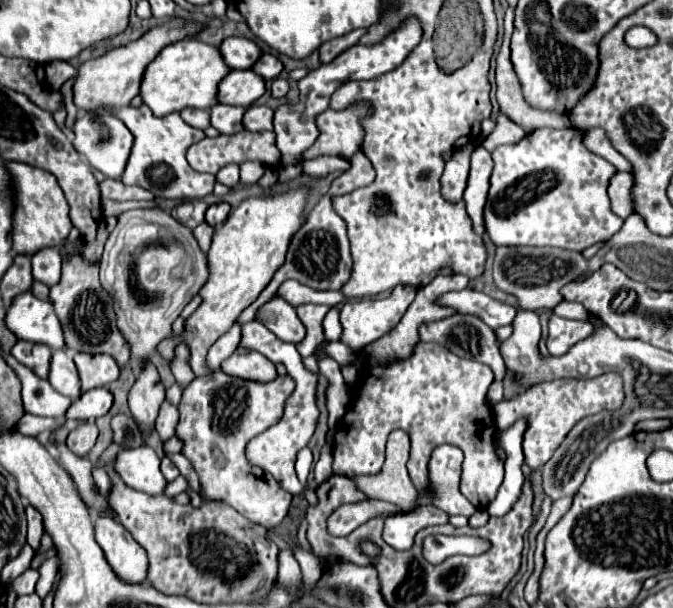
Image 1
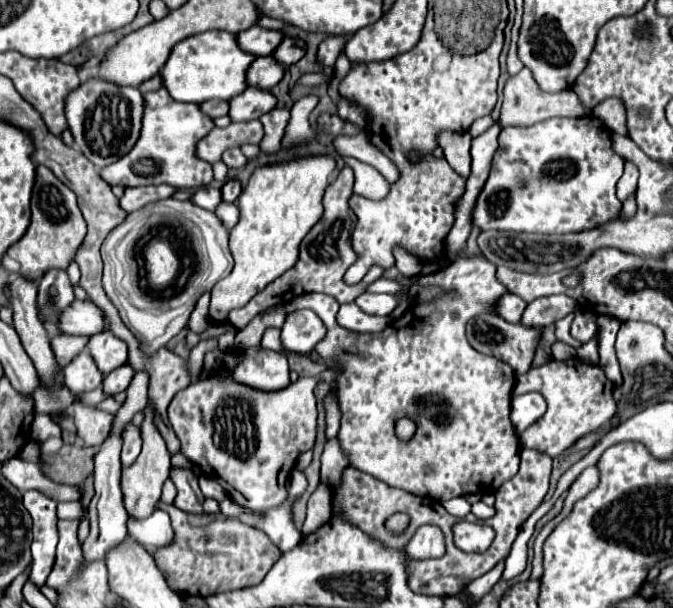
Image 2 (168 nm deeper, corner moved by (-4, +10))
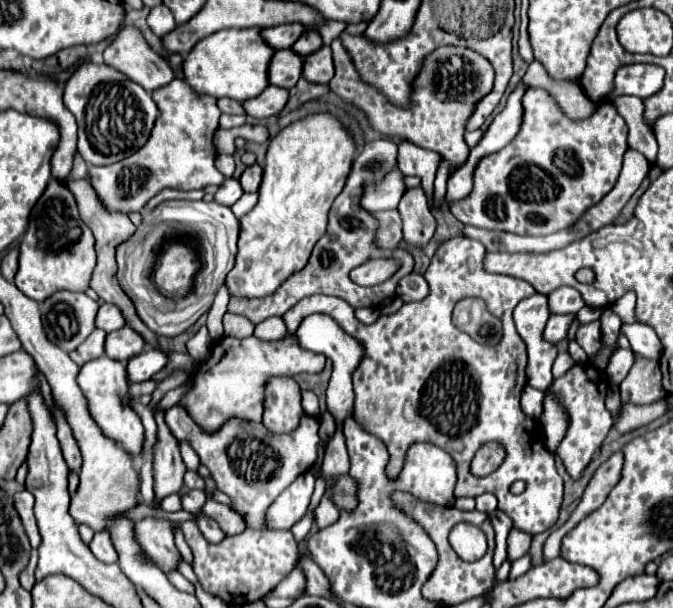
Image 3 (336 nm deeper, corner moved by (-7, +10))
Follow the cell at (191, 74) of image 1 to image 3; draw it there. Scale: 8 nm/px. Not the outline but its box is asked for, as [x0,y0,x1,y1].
[183,28,275,102]

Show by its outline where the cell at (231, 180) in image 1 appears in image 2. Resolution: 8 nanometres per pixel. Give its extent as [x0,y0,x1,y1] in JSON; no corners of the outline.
[222,148,248,168]

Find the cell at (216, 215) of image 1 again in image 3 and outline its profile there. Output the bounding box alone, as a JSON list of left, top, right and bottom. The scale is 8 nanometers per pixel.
[241,164,263,192]

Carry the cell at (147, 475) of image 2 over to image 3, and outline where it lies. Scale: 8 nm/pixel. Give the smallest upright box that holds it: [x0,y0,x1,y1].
[137,518,181,574]

